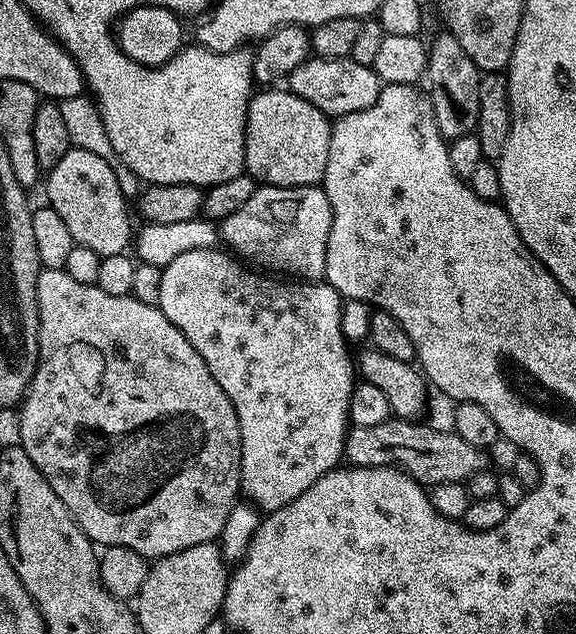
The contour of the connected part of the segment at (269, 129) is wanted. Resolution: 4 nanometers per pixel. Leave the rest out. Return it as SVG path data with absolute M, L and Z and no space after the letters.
M261 89L250 98L243 136L244 170L266 187L316 187L324 180L327 169L327 149L333 132L330 116L293 91L277 90L281 89Z

